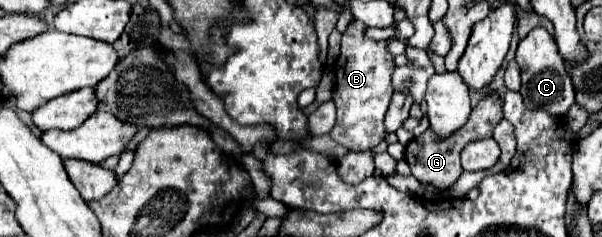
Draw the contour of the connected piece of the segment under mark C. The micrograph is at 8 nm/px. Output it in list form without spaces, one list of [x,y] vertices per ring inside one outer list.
[[[533,28],[527,38],[519,42],[517,64],[521,66],[521,96],[527,108],[543,108],[549,114],[565,116],[569,106],[575,102],[575,90],[571,84],[571,76],[565,68],[565,60],[559,56],[557,44],[553,36],[545,28]]]

